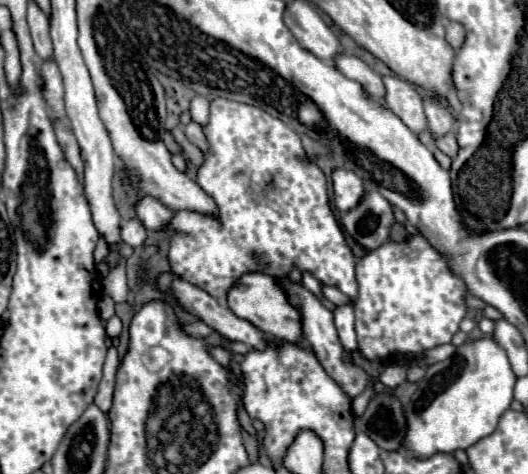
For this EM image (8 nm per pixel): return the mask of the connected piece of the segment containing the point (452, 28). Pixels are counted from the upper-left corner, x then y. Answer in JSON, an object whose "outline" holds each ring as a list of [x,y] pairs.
{"outline":[[[447,22],[445,28],[447,28],[447,42],[455,50],[459,50],[463,46],[463,40],[465,40],[465,28],[461,24],[457,24],[457,22]]]}

